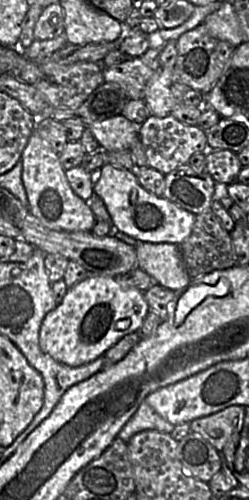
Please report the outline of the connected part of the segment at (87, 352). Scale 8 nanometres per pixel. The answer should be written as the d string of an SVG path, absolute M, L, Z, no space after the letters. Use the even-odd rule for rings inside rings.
M89 275L68 288L62 301L45 315L39 330L40 349L71 367L87 364L124 336L137 331L149 310L144 292L121 286L116 277Z

